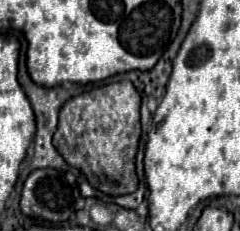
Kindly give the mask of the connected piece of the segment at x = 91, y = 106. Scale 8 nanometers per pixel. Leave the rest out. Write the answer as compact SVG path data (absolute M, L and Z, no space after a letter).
M129 80L97 86L65 102L59 114L59 126L53 142L65 162L87 176L93 188L117 198L137 190L135 154L139 146L141 96Z

